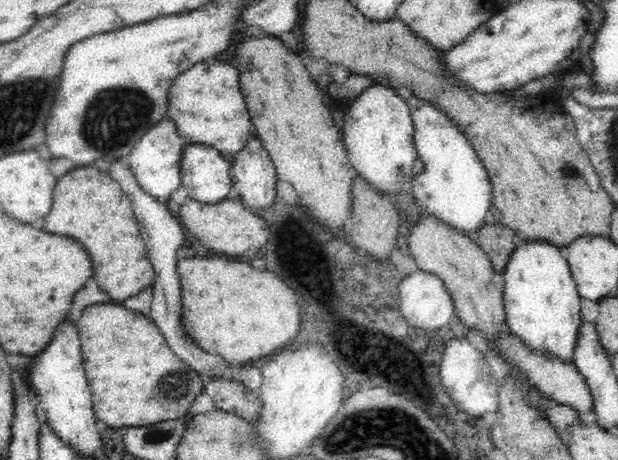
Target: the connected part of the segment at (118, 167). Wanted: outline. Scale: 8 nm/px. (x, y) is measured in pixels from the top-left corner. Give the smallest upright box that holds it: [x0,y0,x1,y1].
[108,159,241,381]

